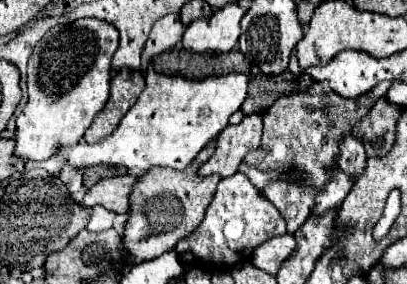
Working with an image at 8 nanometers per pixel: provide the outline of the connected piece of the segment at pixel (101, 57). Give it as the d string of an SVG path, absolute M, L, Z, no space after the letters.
M78 19L68 25L56 25L36 43L28 59L28 103L16 119L16 157L44 161L50 153L74 147L84 137L92 119L108 101L110 59L116 47L118 31L100 19Z

